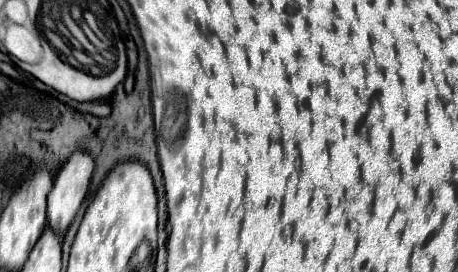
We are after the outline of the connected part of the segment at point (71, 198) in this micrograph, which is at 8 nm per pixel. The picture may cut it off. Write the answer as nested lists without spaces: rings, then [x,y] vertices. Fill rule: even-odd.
[[[75,151],[61,167],[47,201],[47,225],[57,235],[65,235],[73,223],[91,183],[93,157],[87,151]]]

